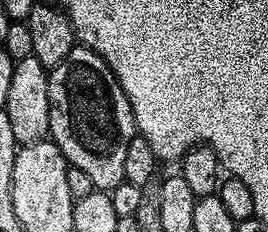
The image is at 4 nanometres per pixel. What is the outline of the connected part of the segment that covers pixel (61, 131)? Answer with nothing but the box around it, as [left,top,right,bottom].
[46,44,136,191]

